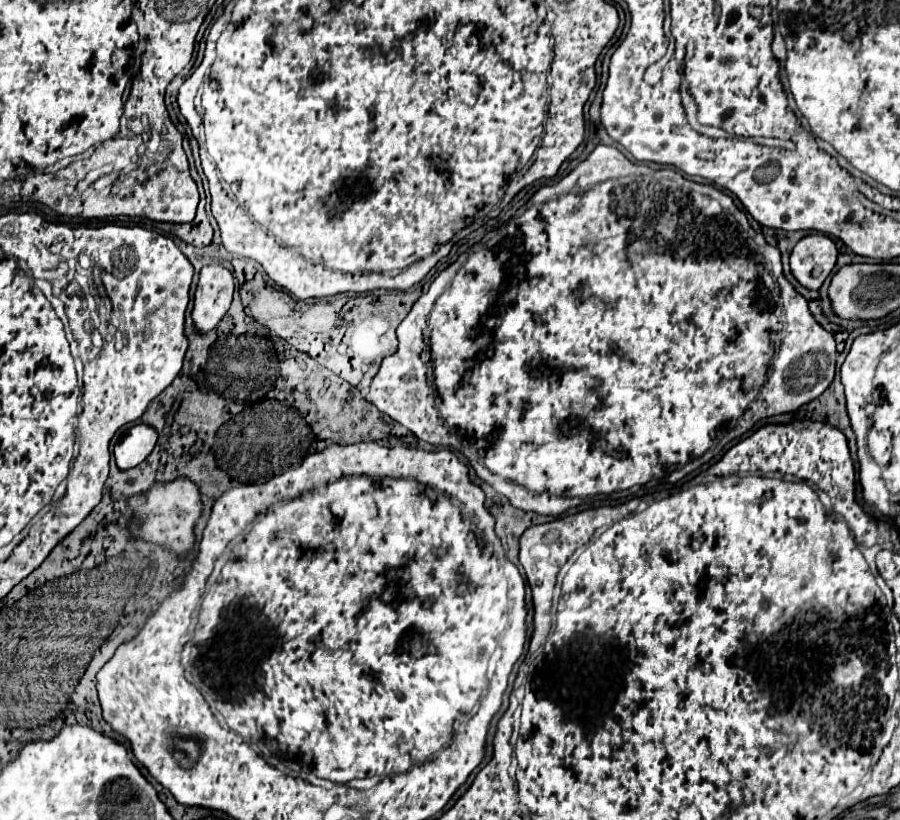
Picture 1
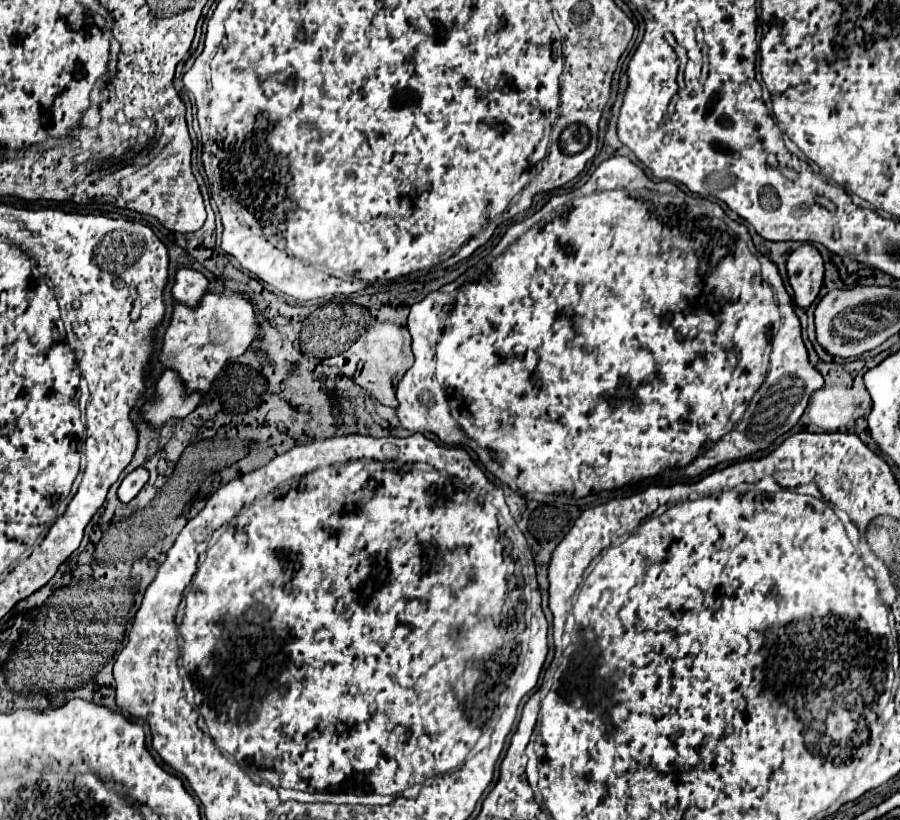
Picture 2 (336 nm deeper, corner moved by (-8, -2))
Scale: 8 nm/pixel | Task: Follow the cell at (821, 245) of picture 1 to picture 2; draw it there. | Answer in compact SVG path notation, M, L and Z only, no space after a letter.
M809 243L801 245L789 255L787 273L789 273L789 283L795 291L797 305L807 309L815 301L823 285L825 267L823 267L821 253Z

